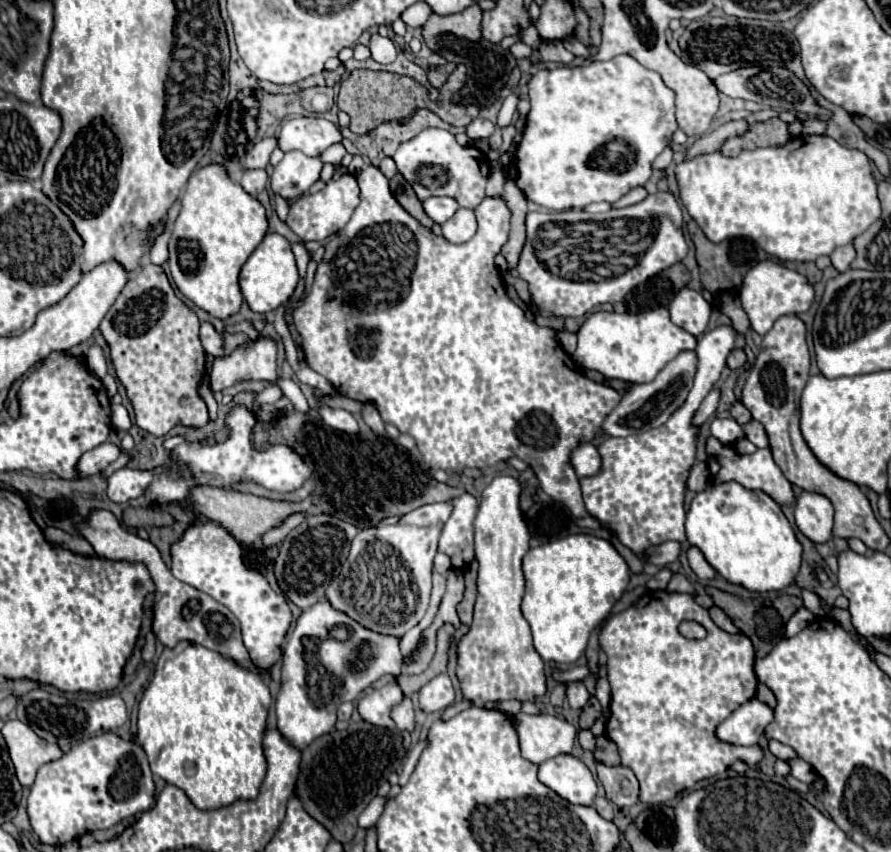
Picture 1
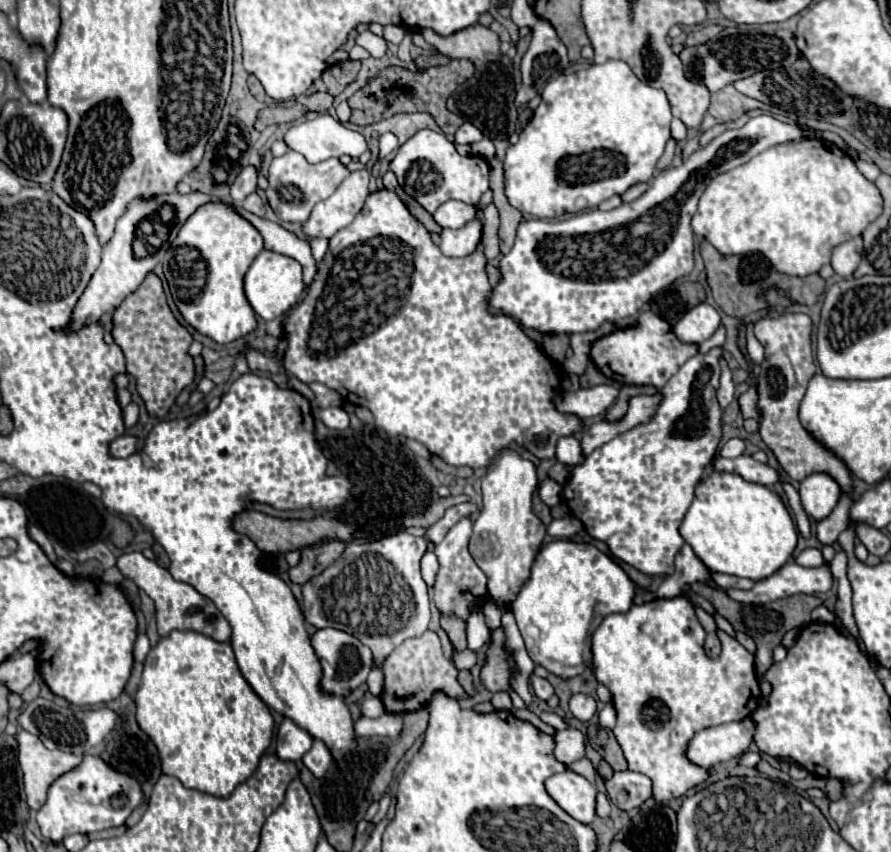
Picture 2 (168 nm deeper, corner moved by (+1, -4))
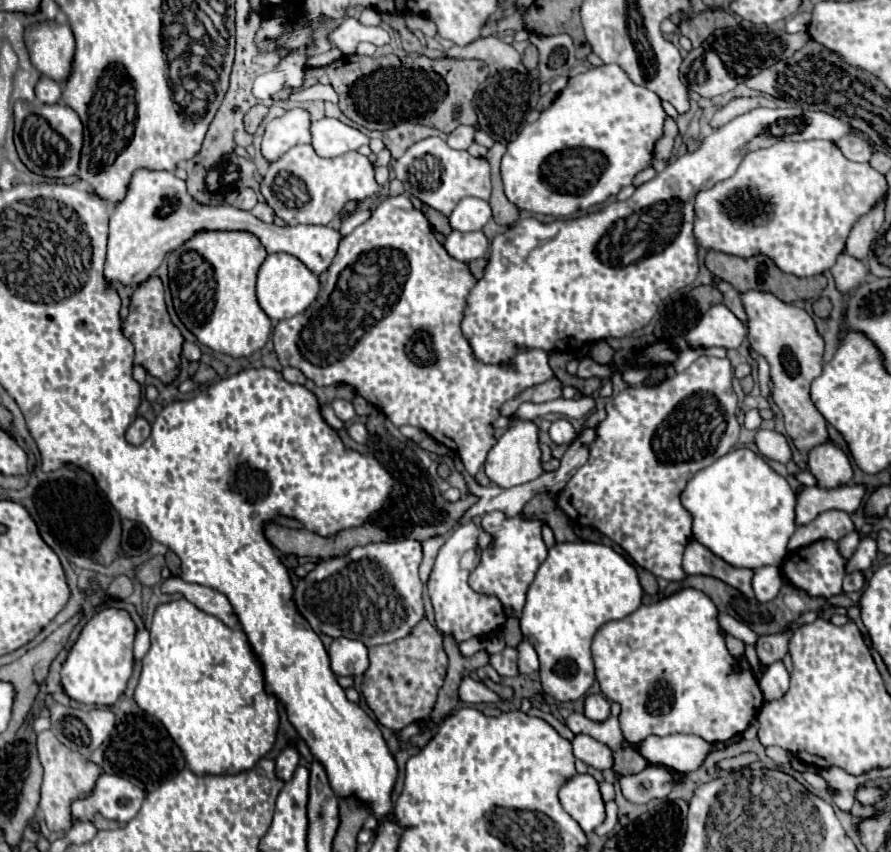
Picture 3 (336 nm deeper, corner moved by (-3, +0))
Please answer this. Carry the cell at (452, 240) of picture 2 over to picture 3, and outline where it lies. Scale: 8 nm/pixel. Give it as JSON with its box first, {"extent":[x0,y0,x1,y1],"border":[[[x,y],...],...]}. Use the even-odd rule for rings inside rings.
{"extent":[444,230,488,262],"border":[[[454,230],[450,236],[446,236],[444,248],[452,258],[456,258],[460,262],[470,262],[470,260],[486,256],[488,240],[486,240],[486,236],[482,232],[462,234],[462,232]]]}

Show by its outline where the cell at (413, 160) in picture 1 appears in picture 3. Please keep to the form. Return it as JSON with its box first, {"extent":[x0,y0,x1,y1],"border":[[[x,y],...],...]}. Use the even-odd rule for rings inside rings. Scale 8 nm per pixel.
{"extent":[394,136,490,214],"border":[[[432,136],[410,146],[402,158],[394,162],[396,178],[404,184],[408,196],[416,196],[424,204],[432,206],[442,214],[450,214],[456,204],[466,196],[476,196],[482,200],[490,198],[490,166],[484,158],[474,158],[464,150],[452,150],[446,140]]]}

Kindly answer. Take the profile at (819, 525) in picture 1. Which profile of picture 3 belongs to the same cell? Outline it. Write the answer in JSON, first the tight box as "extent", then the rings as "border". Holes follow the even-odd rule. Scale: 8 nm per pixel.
{"extent":[808,440,852,488],"border":[[[826,440],[812,448],[808,466],[818,478],[820,488],[838,488],[852,480],[850,460],[834,440]]]}

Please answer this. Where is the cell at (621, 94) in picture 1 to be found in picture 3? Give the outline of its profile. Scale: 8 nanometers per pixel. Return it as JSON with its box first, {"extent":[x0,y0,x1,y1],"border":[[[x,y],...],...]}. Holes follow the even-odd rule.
{"extent":[502,66,666,216],"border":[[[600,66],[600,68],[590,68],[588,72],[570,78],[568,86],[560,92],[560,96],[550,104],[550,108],[546,108],[540,118],[532,124],[526,124],[524,130],[520,132],[520,136],[508,144],[508,152],[502,158],[502,182],[504,182],[504,190],[506,196],[512,204],[516,204],[520,210],[528,210],[532,214],[544,214],[544,216],[572,216],[578,210],[588,210],[590,206],[602,204],[606,202],[610,196],[616,196],[620,192],[620,188],[632,184],[632,178],[646,166],[652,164],[654,160],[654,144],[656,140],[662,136],[662,124],[664,124],[666,112],[660,106],[660,98],[652,92],[646,90],[644,86],[634,86],[634,82],[630,82],[630,78],[626,78],[626,74],[622,74],[622,70],[618,70],[618,66]]]}

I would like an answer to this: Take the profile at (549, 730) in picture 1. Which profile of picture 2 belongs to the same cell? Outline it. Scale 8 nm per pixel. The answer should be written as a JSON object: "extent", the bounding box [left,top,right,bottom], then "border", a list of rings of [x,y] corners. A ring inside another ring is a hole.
{"extent":[554,728,584,766],"border":[[[574,728],[556,730],[554,734],[554,758],[566,766],[584,756],[584,734]]]}

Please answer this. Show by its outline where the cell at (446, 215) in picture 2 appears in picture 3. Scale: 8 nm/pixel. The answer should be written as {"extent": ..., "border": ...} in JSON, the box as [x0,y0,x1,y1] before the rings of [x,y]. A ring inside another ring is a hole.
{"extent":[450,198,492,232],"border":[[[464,198],[450,214],[450,226],[458,232],[476,232],[492,218],[490,204],[480,198]]]}

